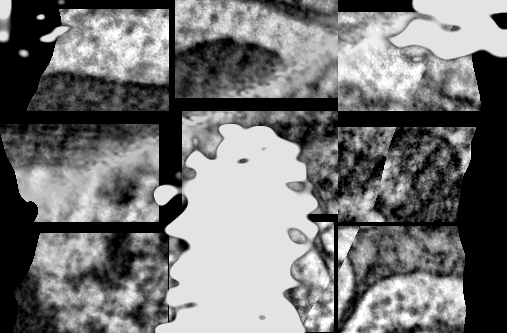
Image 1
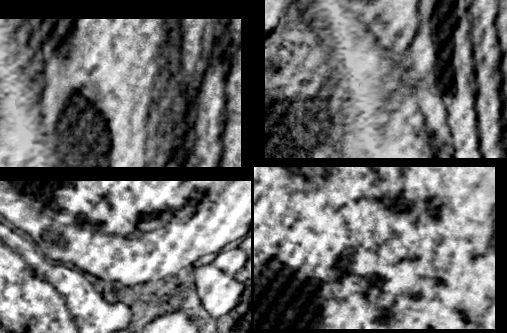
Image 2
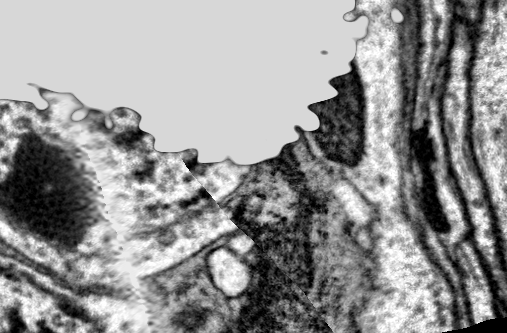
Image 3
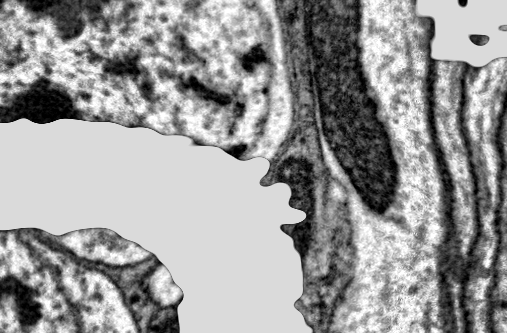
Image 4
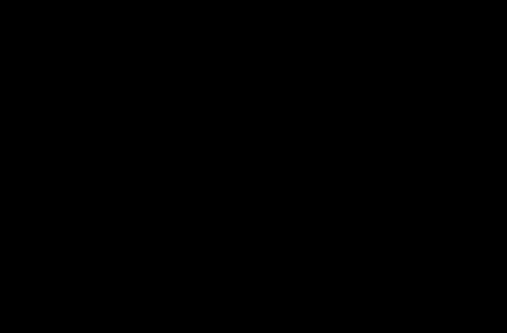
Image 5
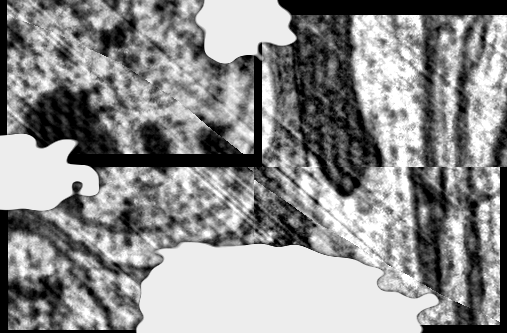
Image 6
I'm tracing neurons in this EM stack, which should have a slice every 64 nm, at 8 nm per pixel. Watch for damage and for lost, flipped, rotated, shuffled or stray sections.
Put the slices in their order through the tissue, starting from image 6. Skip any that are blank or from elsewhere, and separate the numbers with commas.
6, 4, 1, 3, 2

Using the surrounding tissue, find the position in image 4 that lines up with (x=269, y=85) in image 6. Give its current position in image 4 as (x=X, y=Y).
(x=284, y=82)

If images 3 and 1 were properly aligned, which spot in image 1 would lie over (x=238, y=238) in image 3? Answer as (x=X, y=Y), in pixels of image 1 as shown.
(x=328, y=209)

